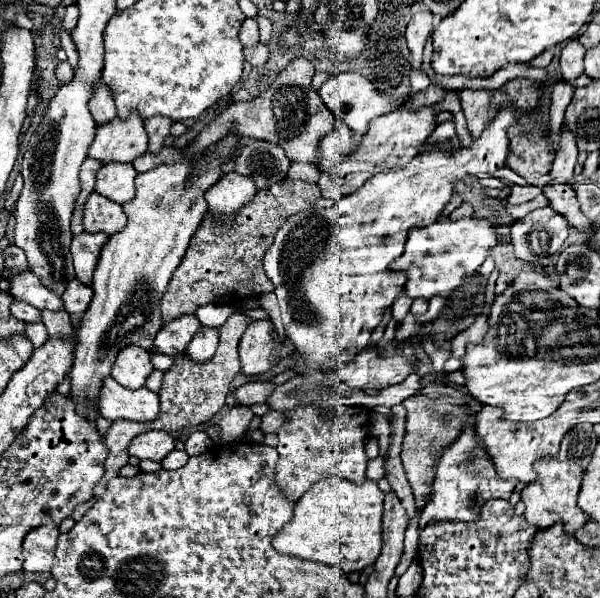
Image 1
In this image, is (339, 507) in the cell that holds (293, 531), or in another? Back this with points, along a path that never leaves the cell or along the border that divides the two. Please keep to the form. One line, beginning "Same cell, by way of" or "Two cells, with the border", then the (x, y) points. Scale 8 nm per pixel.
Same cell, by way of (315, 517)

